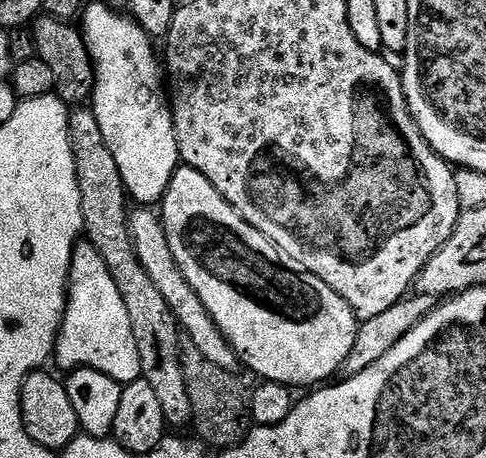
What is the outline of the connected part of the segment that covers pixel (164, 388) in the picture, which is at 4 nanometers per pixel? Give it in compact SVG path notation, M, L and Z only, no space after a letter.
M77 105L70 110L69 136L77 166L84 234L87 242L99 249L99 257L107 261L107 269L111 269L111 277L115 277L115 285L123 296L123 305L127 305L127 317L131 317L131 333L135 333L135 349L139 349L141 378L147 381L147 385L151 385L151 389L155 389L163 404L166 424L170 428L188 428L193 421L193 406L191 397L187 397L181 364L183 335L177 318L171 313L167 301L163 301L163 293L159 293L159 285L147 277L147 269L143 269L139 261L133 234L129 232L131 200L123 185L119 165L115 165L115 157L111 157L107 141L103 141L103 129L99 129L99 121L88 106Z

